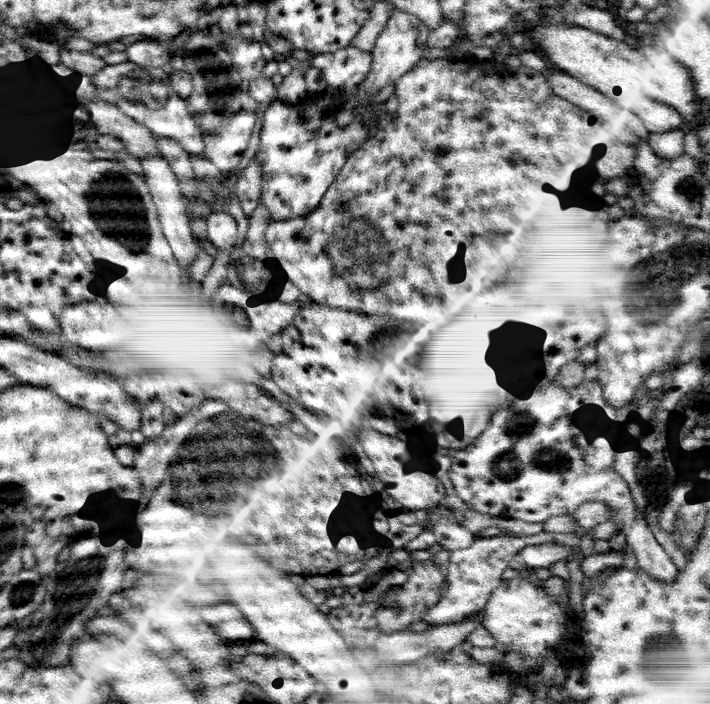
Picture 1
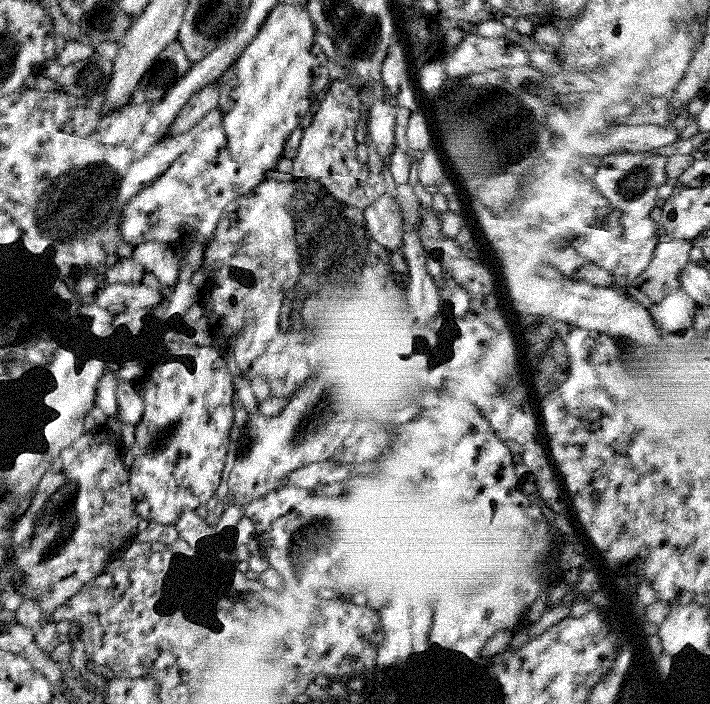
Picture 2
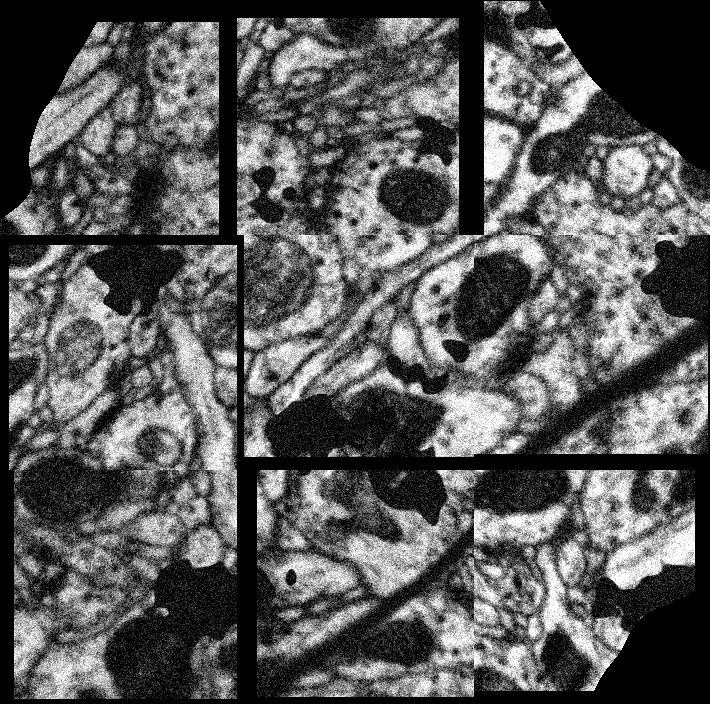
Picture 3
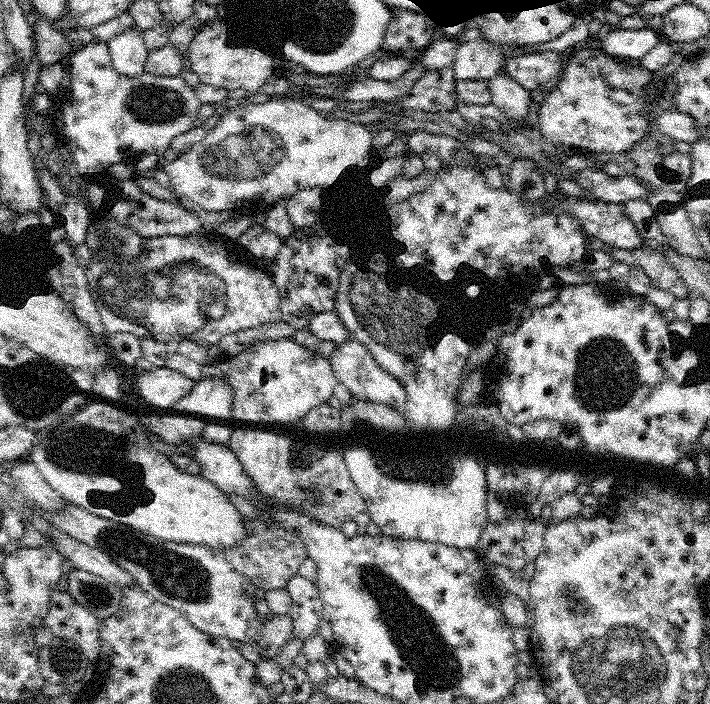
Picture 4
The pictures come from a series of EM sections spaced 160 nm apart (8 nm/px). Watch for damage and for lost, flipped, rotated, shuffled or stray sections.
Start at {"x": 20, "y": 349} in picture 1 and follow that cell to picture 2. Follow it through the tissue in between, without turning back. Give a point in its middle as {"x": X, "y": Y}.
{"x": 328, "y": 160}

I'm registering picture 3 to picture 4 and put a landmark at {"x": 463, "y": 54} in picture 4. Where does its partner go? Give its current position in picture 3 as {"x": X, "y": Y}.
{"x": 85, "y": 151}

